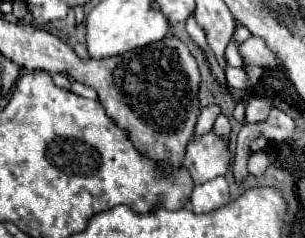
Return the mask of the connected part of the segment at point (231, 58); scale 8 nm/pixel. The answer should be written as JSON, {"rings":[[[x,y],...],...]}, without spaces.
{"rings":[[[230,40],[230,44],[226,46],[226,62],[229,66],[240,66],[242,64],[242,58],[240,58],[240,50],[238,50],[238,42]]]}

